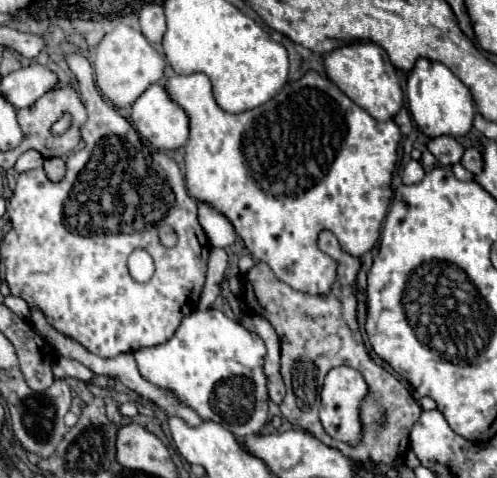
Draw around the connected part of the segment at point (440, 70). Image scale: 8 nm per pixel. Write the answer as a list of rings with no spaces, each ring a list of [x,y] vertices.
[[[418,60],[414,70],[408,74],[408,108],[412,118],[416,118],[418,128],[430,136],[454,136],[462,138],[472,130],[474,124],[474,98],[470,90],[440,62]]]

